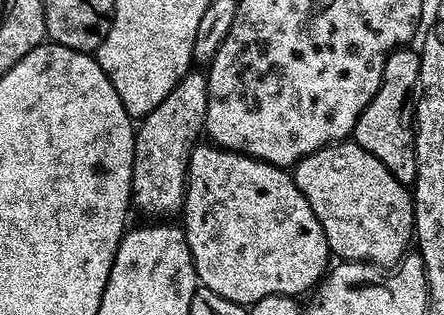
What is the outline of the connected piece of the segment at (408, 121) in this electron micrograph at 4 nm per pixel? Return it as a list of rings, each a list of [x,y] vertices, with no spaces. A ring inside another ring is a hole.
[[[411,47],[394,49],[385,59],[385,67],[381,75],[381,87],[377,95],[361,111],[355,124],[353,140],[373,159],[381,159],[385,167],[405,186],[414,186],[417,175],[417,155],[415,154],[415,103],[420,90],[421,59]]]

